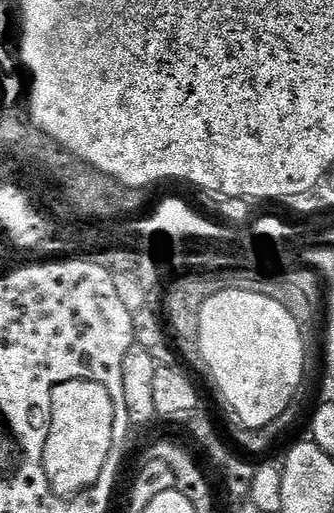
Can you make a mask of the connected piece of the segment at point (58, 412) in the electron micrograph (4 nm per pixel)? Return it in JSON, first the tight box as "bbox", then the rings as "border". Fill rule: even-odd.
{"bbox":[47,383,117,497],"border":[[[77,383],[61,385],[53,395],[53,435],[47,449],[51,459],[51,481],[69,497],[87,497],[99,487],[109,465],[117,435],[117,397],[107,383]]]}

